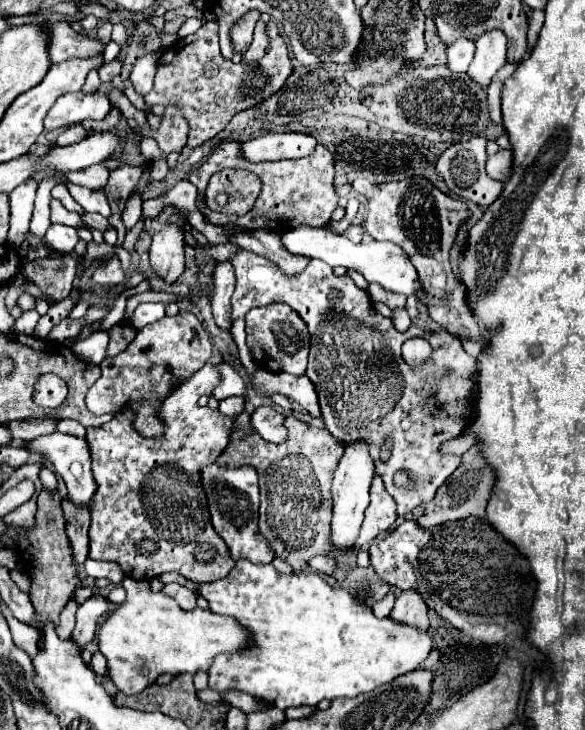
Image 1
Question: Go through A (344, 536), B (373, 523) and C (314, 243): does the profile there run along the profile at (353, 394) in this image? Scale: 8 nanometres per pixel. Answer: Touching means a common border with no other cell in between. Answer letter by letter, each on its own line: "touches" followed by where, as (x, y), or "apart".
A: touches (368, 452)
B: touches (388, 493)
C: touches (323, 261)

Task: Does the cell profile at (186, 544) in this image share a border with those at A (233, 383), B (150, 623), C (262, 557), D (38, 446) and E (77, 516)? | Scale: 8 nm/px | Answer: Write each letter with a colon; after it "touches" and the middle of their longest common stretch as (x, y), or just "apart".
A: touches (219, 378)
B: touches (136, 579)
C: touches (210, 515)
D: touches (91, 469)
E: touches (87, 531)

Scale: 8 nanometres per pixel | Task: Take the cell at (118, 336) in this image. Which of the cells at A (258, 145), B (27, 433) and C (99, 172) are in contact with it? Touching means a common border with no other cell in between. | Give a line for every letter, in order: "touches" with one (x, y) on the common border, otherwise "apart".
A: apart
B: apart
C: apart

